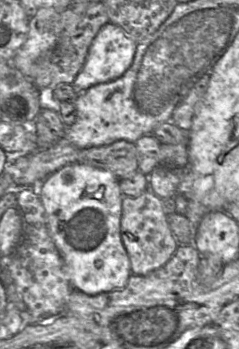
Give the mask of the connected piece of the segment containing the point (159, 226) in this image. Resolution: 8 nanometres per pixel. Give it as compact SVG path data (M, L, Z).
M149 188L138 197L123 196L120 233L129 256L131 273L136 275L146 275L162 267L179 246L163 211L162 199Z

